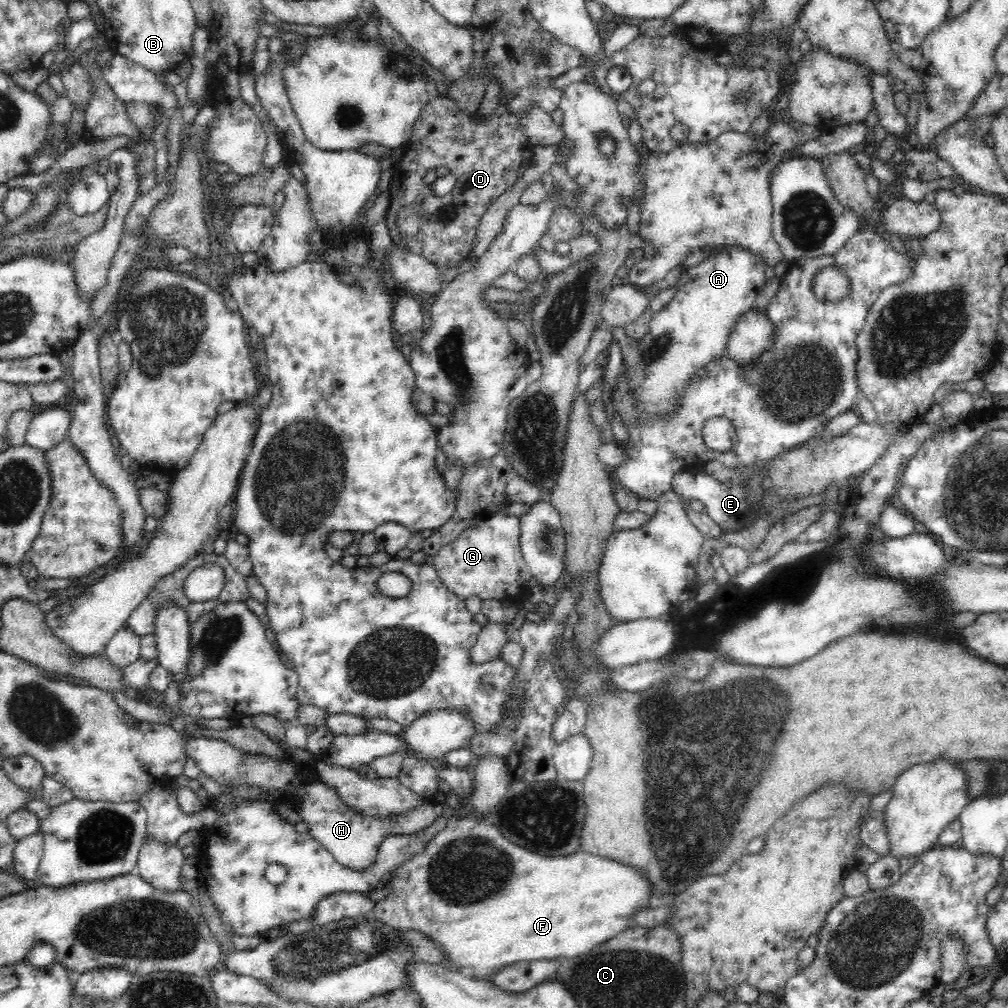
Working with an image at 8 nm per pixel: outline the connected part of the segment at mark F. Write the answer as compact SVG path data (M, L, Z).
M474 815L468 819L447 819L447 825L440 834L433 836L433 839L427 844L427 847L415 857L408 859L403 865L396 867L393 871L387 874L387 881L390 881L390 895L385 899L375 904L374 916L378 921L384 923L385 926L406 932L406 930L414 930L423 936L426 936L442 951L444 959L456 966L456 970L461 968L470 968L473 973L472 978L488 981L499 971L505 969L514 963L550 959L550 958L572 958L578 954L586 954L588 950L592 950L594 946L616 937L616 934L621 934L624 930L634 926L630 914L634 912L634 908L638 906L640 900L646 900L650 896L650 883L648 879L634 868L624 866L612 859L592 855L581 851L576 855L545 857L544 855L533 853L504 838L504 835L498 831L498 827L486 821L486 819L478 819Z

